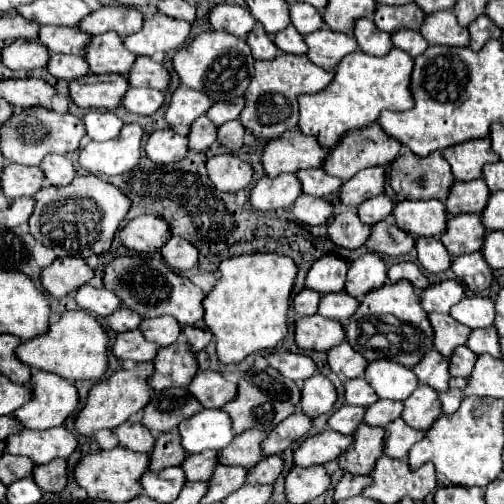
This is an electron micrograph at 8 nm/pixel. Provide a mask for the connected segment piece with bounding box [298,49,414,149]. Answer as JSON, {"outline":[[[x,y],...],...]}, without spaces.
{"outline":[[[392,49],[386,57],[372,57],[362,51],[346,55],[334,71],[334,81],[316,95],[300,97],[300,131],[314,135],[320,145],[334,149],[348,131],[364,129],[378,121],[384,109],[408,111],[414,107],[412,91],[408,91],[412,73],[412,57],[400,49]]]}

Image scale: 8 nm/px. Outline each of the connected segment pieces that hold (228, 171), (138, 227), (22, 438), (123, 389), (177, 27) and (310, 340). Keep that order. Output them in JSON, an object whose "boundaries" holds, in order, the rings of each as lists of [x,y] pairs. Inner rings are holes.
{"boundaries":[[[[218,155],[206,163],[208,175],[218,191],[242,191],[254,183],[254,169],[240,155]]],[[[142,215],[142,217],[132,219],[124,227],[120,237],[122,237],[122,243],[130,251],[152,253],[152,251],[160,251],[160,247],[168,243],[172,233],[170,233],[168,223],[164,223],[164,219],[156,215]]],[[[52,427],[46,431],[24,429],[18,435],[8,437],[6,449],[12,455],[26,455],[36,465],[50,463],[56,457],[68,459],[78,447],[78,439],[64,427]]],[[[138,363],[134,369],[122,369],[122,371],[114,373],[108,381],[96,383],[88,393],[88,403],[76,415],[76,429],[82,435],[92,437],[94,431],[116,429],[120,423],[128,421],[130,415],[142,411],[146,407],[146,403],[150,403],[152,389],[148,385],[148,379],[152,375],[154,375],[154,363]]],[[[156,13],[152,19],[144,21],[142,31],[126,35],[124,45],[136,55],[154,55],[156,51],[178,51],[184,47],[190,35],[190,23],[182,19],[172,19],[168,15]]],[[[322,315],[302,317],[296,321],[296,345],[310,351],[328,351],[346,339],[342,323]]]]}

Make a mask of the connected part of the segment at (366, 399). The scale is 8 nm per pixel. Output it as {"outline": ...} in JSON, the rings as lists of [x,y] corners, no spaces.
{"outline":[[[348,379],[346,381],[346,403],[348,405],[364,405],[370,407],[378,401],[378,395],[372,391],[372,387],[366,383],[366,379]]]}

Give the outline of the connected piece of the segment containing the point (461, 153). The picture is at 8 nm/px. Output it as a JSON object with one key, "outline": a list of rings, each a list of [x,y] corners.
{"outline":[[[472,139],[472,143],[460,143],[460,147],[448,147],[448,151],[442,153],[458,181],[478,179],[482,177],[482,167],[486,163],[500,161],[500,157],[492,151],[490,139]]]}

